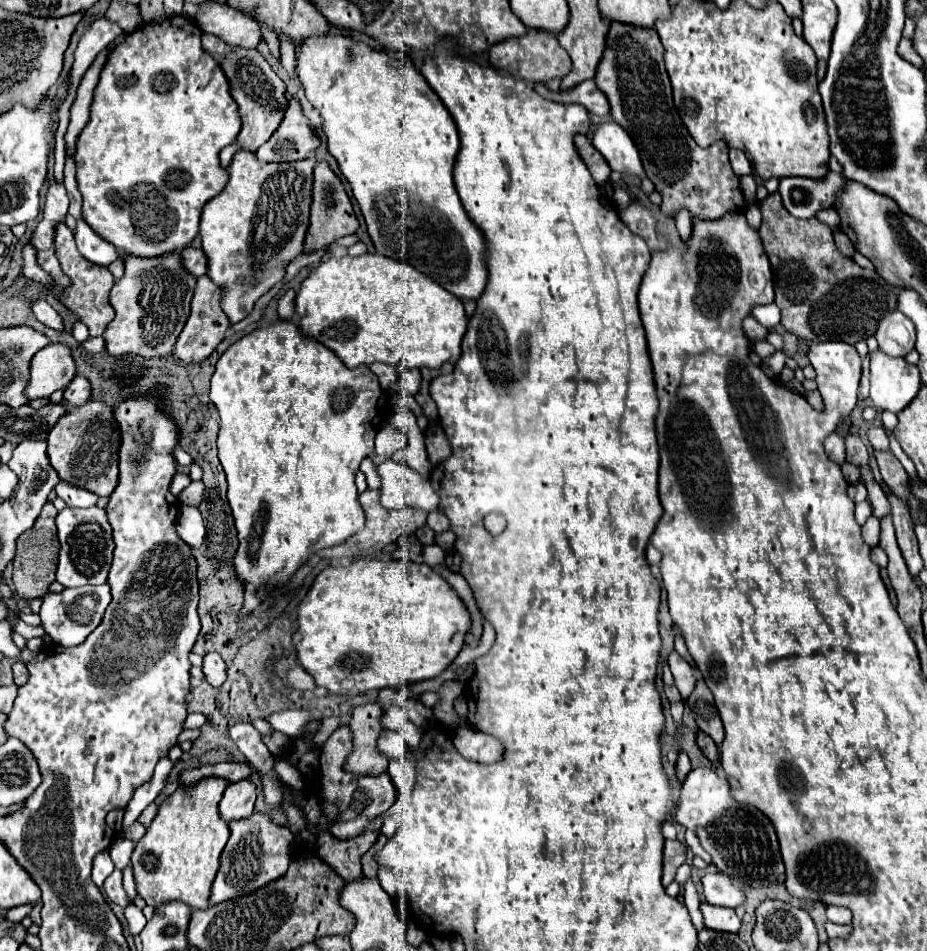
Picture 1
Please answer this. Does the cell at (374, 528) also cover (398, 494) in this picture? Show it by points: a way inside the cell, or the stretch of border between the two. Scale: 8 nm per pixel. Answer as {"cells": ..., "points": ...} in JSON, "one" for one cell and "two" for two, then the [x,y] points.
{"cells":"two","points":[[379,490],[380,502],[385,509],[399,510],[400,508],[405,508],[407,506],[415,509],[420,509],[424,512],[428,512]]}

